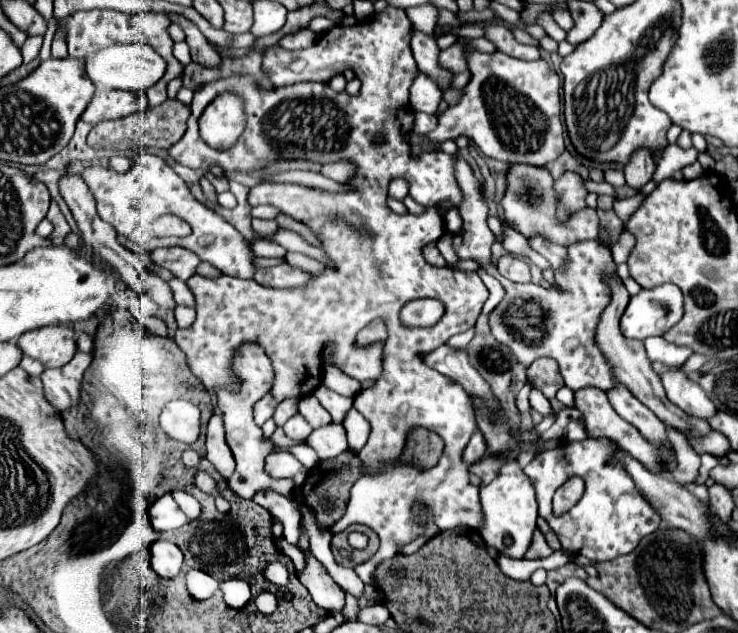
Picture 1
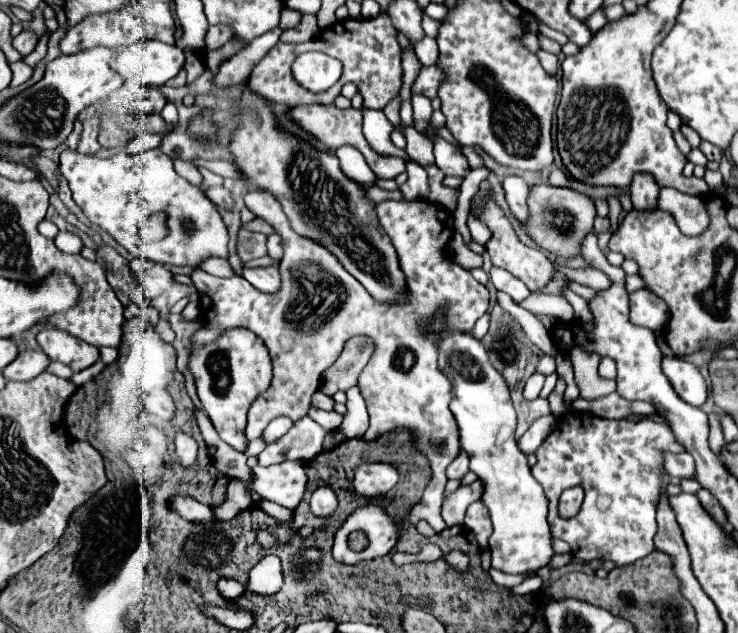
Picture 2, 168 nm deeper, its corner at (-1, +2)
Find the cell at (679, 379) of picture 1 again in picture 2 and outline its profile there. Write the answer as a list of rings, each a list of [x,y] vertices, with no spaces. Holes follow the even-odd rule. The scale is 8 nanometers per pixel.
[[[663,356],[661,370],[669,378],[675,392],[685,402],[689,402],[693,406],[705,404],[705,400],[707,400],[705,380],[691,362],[687,362],[683,358],[677,358],[677,356]]]

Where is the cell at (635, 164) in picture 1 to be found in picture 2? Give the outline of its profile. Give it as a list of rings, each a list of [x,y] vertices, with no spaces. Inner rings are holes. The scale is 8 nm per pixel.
[[[635,176],[629,192],[631,192],[633,208],[637,208],[639,212],[653,212],[653,210],[657,210],[659,188],[657,188],[657,184],[653,184],[651,176]]]

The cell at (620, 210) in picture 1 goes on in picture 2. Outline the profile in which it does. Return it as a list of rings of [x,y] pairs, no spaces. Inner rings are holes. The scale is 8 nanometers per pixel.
[[[671,188],[661,190],[661,210],[669,212],[679,230],[685,236],[697,236],[709,226],[709,212],[705,208],[705,200],[673,192]]]

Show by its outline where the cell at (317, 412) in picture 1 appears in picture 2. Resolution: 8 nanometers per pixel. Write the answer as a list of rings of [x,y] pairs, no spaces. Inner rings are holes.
[[[311,408],[309,410],[309,418],[313,418],[321,428],[325,428],[327,432],[331,432],[331,430],[335,430],[335,428],[339,428],[339,424],[341,424],[341,420],[343,420],[343,416],[341,414],[337,414],[337,412],[327,412],[327,410],[317,410],[317,408]]]

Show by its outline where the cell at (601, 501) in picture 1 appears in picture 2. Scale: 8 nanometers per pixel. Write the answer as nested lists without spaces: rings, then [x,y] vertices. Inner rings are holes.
[[[565,412],[557,418],[553,432],[541,442],[535,450],[537,464],[531,468],[533,478],[543,486],[549,498],[549,524],[553,528],[553,536],[565,540],[571,546],[571,554],[583,560],[611,560],[617,566],[627,566],[643,556],[653,552],[653,536],[657,532],[655,512],[661,498],[663,486],[663,456],[667,452],[683,452],[681,444],[669,436],[669,428],[665,424],[655,422],[653,418],[643,420],[605,420],[589,412]],[[581,486],[585,490],[585,504],[573,518],[559,516],[559,496],[565,488]]]

